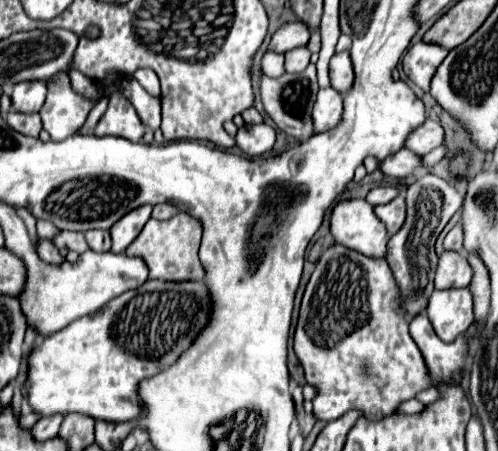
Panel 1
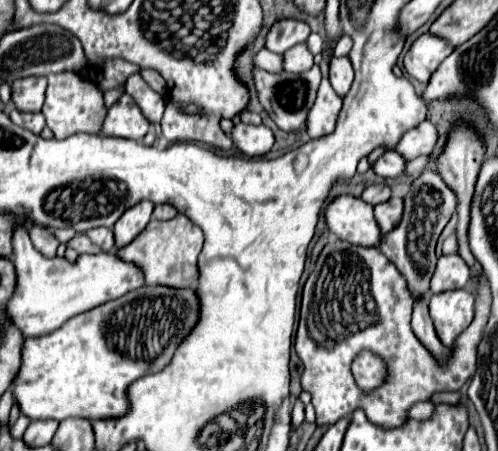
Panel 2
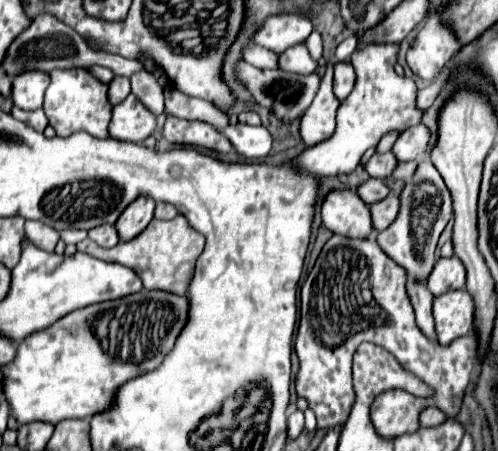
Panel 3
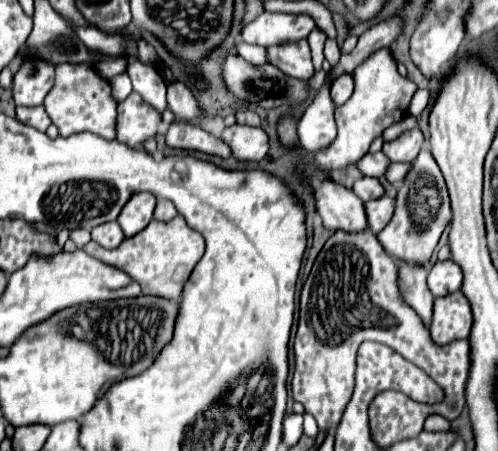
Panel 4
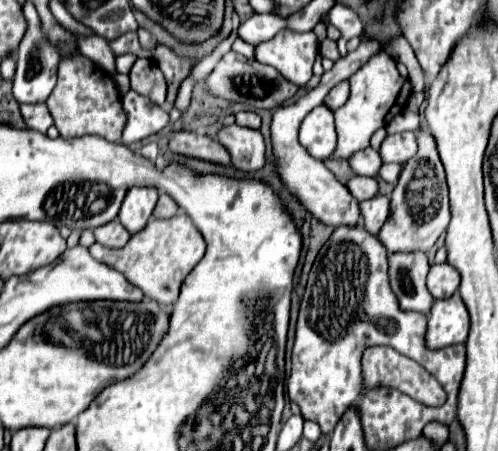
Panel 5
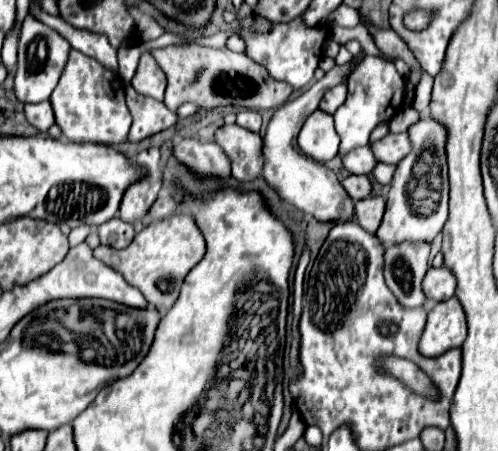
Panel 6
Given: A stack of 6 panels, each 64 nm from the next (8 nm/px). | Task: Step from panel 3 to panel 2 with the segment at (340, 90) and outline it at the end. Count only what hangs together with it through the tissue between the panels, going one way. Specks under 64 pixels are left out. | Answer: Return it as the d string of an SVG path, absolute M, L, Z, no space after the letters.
M334 56L330 62L330 82L332 82L332 88L336 90L336 94L340 98L348 94L352 80L354 80L354 70L352 70L350 60Z

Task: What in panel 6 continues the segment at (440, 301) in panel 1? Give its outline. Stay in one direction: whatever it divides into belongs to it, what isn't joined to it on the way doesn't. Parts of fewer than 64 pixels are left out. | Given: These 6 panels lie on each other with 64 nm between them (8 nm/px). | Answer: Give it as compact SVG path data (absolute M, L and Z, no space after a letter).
M456 296L438 302L430 312L418 344L418 352L426 358L440 356L452 348L460 348L466 340L466 316Z

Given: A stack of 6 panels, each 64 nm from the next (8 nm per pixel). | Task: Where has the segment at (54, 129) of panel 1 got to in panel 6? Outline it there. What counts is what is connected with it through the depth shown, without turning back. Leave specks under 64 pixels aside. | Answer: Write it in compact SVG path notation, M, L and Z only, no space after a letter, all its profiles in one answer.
M78 50L70 52L70 60L50 96L50 102L56 114L56 124L62 128L64 138L70 142L120 144L128 138L132 118L124 102L122 78Z

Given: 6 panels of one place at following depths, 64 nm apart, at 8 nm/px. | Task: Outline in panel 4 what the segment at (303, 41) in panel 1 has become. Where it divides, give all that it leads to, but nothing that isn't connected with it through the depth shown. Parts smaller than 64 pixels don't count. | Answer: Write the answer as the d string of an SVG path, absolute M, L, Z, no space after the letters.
M264 12L246 24L240 32L246 44L268 46L286 40L302 40L314 28L314 18L310 14L270 14Z

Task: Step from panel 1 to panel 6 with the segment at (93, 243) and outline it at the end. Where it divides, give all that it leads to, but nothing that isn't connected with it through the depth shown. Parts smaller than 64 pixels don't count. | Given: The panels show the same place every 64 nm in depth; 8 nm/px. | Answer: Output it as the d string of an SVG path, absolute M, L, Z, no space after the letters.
M114 216L112 220L108 220L108 222L98 226L98 234L100 234L100 242L104 246L124 248L134 240L136 230L134 230L132 224L128 224L124 220L120 220L118 216Z

